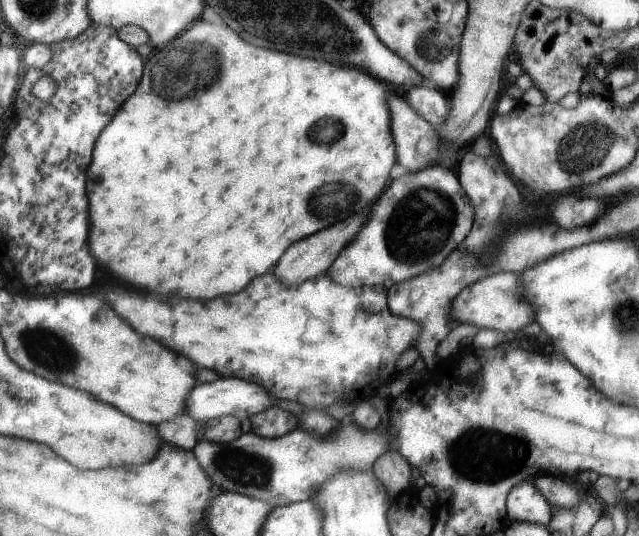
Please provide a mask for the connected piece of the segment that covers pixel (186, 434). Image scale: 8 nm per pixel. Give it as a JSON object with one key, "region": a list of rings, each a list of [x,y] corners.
{"region":[[[182,415],[168,423],[158,424],[156,427],[162,441],[185,450],[192,450],[201,439],[198,424],[193,417]]]}

